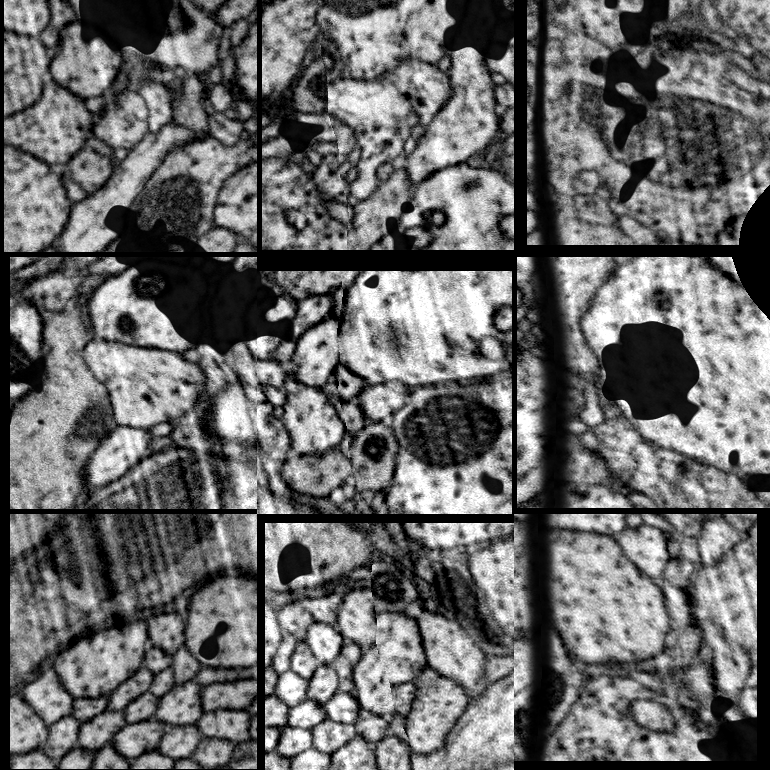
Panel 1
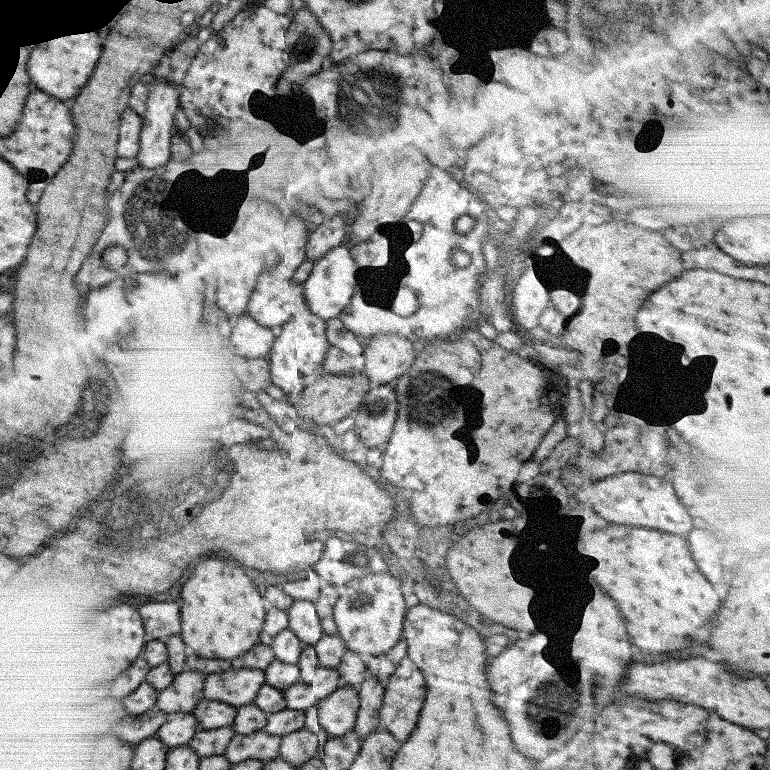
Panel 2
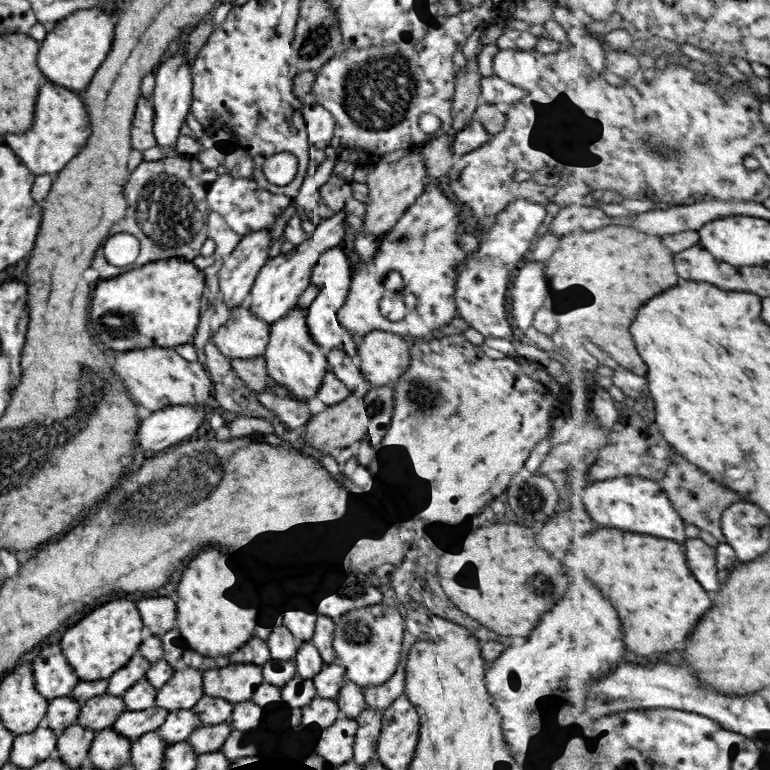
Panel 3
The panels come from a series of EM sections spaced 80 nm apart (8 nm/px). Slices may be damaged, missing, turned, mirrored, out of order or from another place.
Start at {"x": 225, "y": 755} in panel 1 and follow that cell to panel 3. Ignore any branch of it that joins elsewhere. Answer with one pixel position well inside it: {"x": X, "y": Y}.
{"x": 204, "y": 740}

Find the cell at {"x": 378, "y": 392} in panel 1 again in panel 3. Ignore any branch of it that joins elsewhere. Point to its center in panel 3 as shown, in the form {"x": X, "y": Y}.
{"x": 385, "y": 356}

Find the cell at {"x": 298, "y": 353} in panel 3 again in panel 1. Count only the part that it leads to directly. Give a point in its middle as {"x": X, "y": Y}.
{"x": 308, "y": 416}

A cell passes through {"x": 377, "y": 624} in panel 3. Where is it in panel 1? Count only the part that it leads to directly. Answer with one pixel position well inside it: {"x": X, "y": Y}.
{"x": 385, "y": 652}

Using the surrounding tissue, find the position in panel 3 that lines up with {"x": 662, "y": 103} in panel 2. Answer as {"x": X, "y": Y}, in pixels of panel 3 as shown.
{"x": 654, "y": 110}

